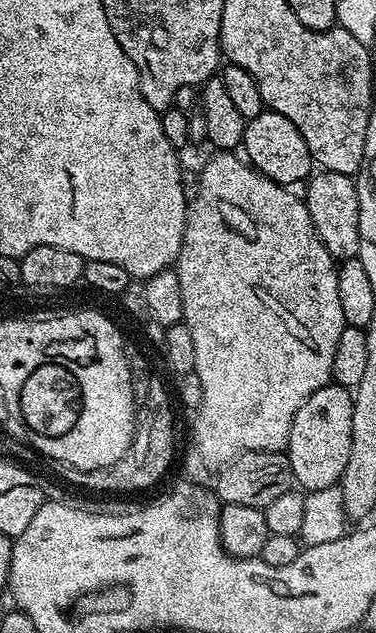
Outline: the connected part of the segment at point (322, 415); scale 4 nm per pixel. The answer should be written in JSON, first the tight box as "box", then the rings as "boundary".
{"box":[285,383,353,490],"boundary":[[[331,383],[316,391],[296,411],[285,452],[290,458],[294,480],[303,490],[332,488],[341,482],[352,447],[353,402],[351,390]]]}

